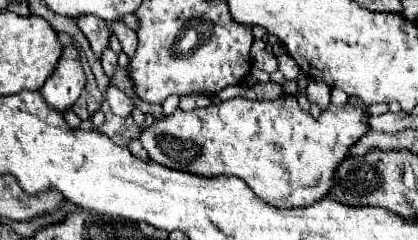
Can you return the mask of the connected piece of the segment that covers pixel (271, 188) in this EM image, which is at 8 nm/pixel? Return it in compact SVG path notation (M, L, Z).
M283 95L275 101L253 101L245 97L227 99L219 105L203 109L183 111L177 109L173 115L157 119L141 133L141 143L149 157L159 165L195 173L201 177L235 175L247 181L255 195L277 207L303 207L323 199L331 189L331 177L339 161L345 159L349 147L367 133L367 113L353 105L329 105L327 111L315 121L305 113L293 95Z

